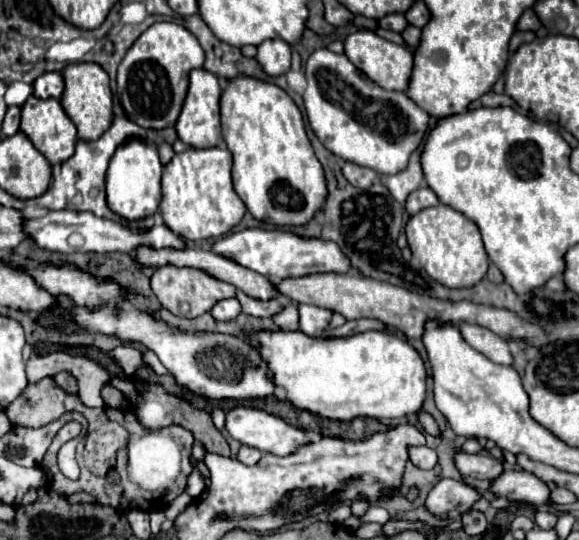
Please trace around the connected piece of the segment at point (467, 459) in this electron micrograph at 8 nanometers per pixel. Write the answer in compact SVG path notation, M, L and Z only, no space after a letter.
M464 451L456 453L456 467L462 475L474 477L474 479L486 479L486 481L494 481L504 471L500 459L494 459L484 453L468 455Z

